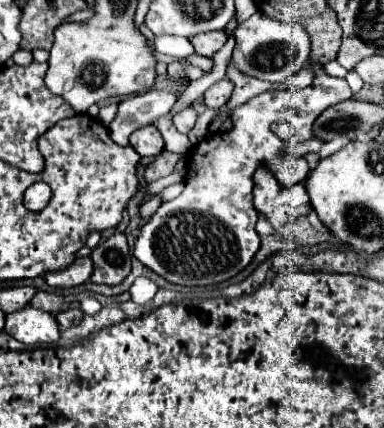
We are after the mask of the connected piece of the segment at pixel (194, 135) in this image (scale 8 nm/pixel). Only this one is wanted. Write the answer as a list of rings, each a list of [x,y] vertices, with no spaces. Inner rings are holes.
[[[207,107],[206,110],[201,115],[199,115],[195,126],[187,134],[189,140],[193,145],[197,145],[199,141],[202,141],[205,138],[205,135],[208,131],[208,127],[215,113],[216,109]]]

